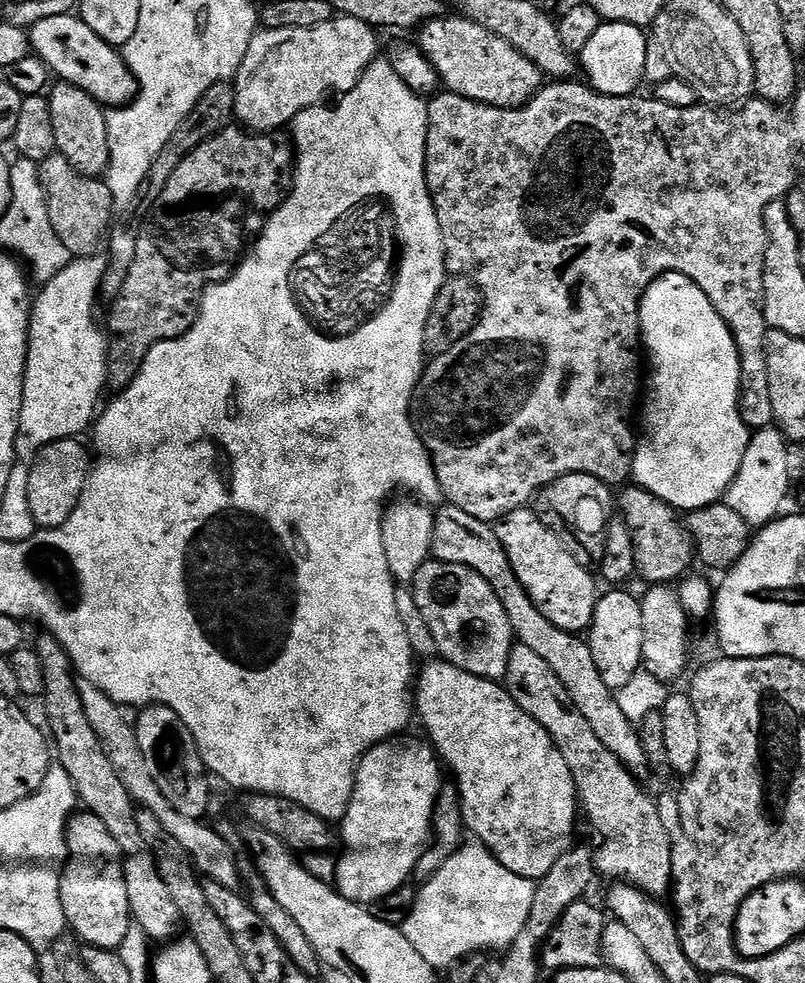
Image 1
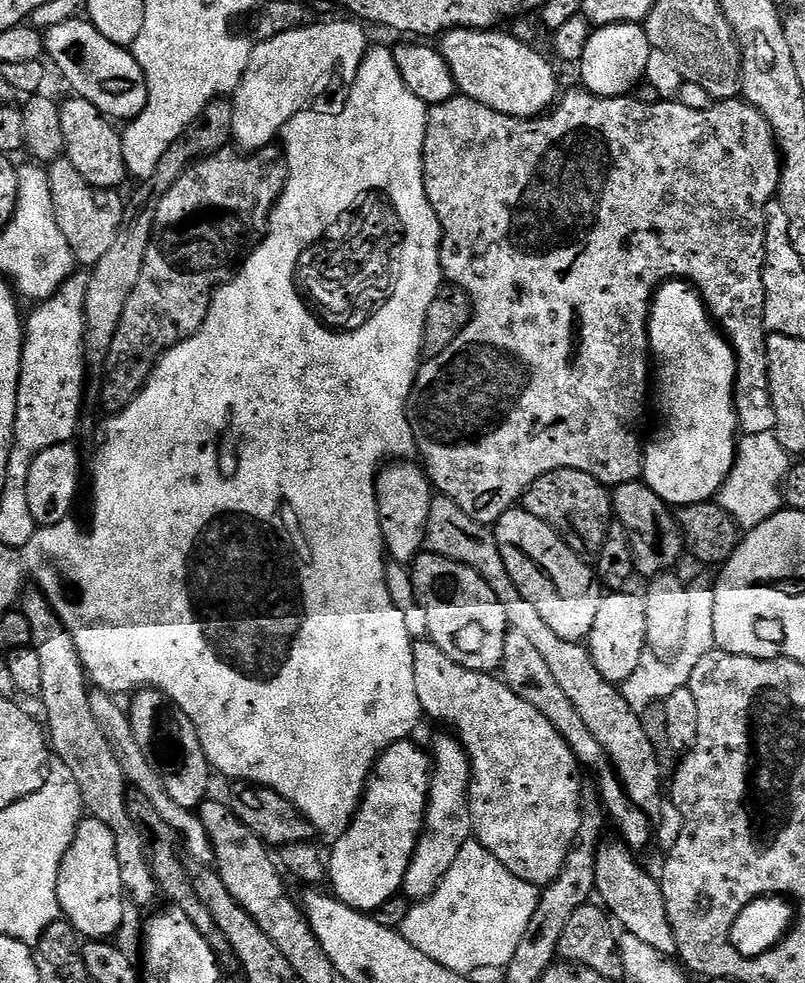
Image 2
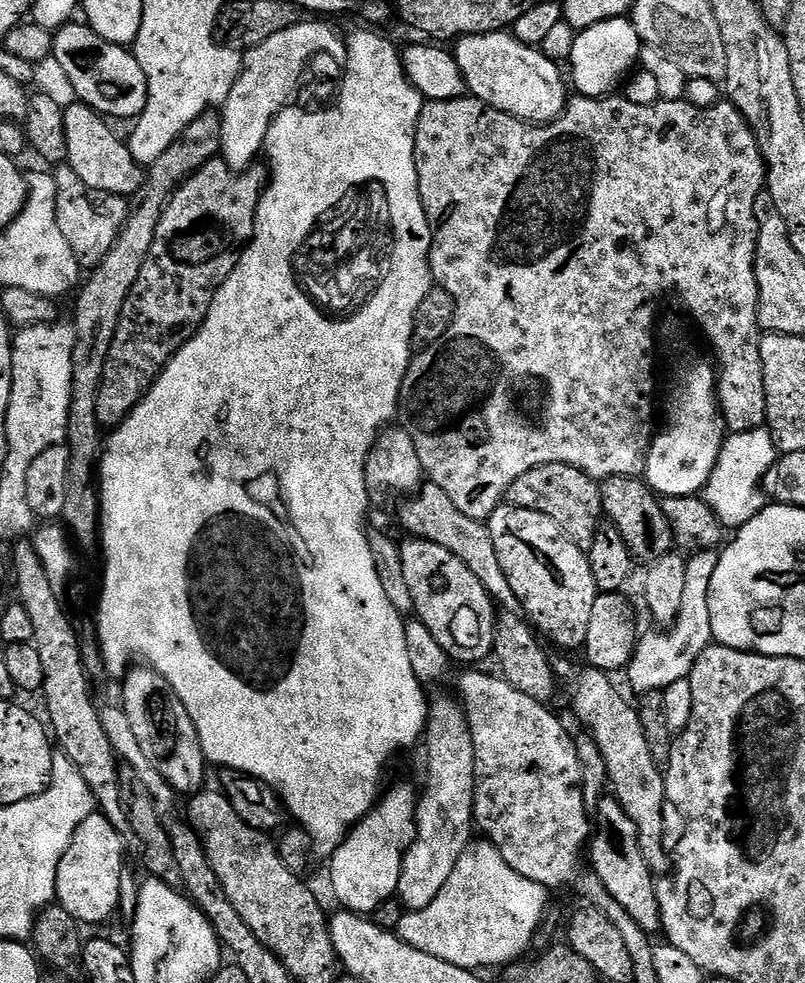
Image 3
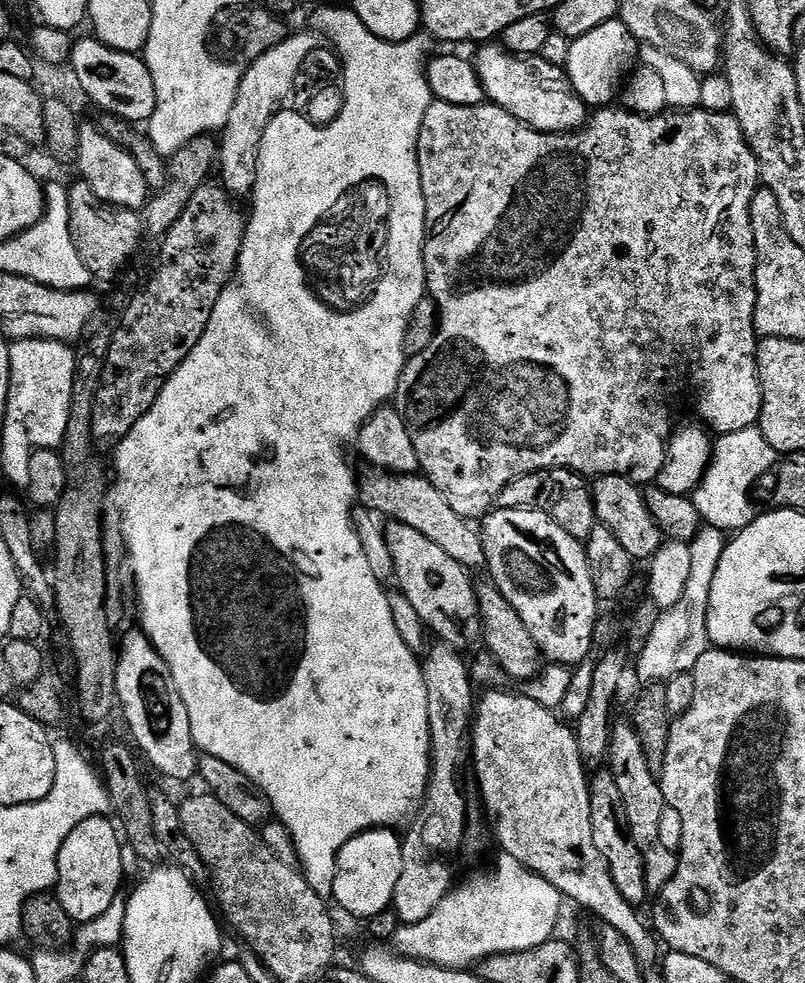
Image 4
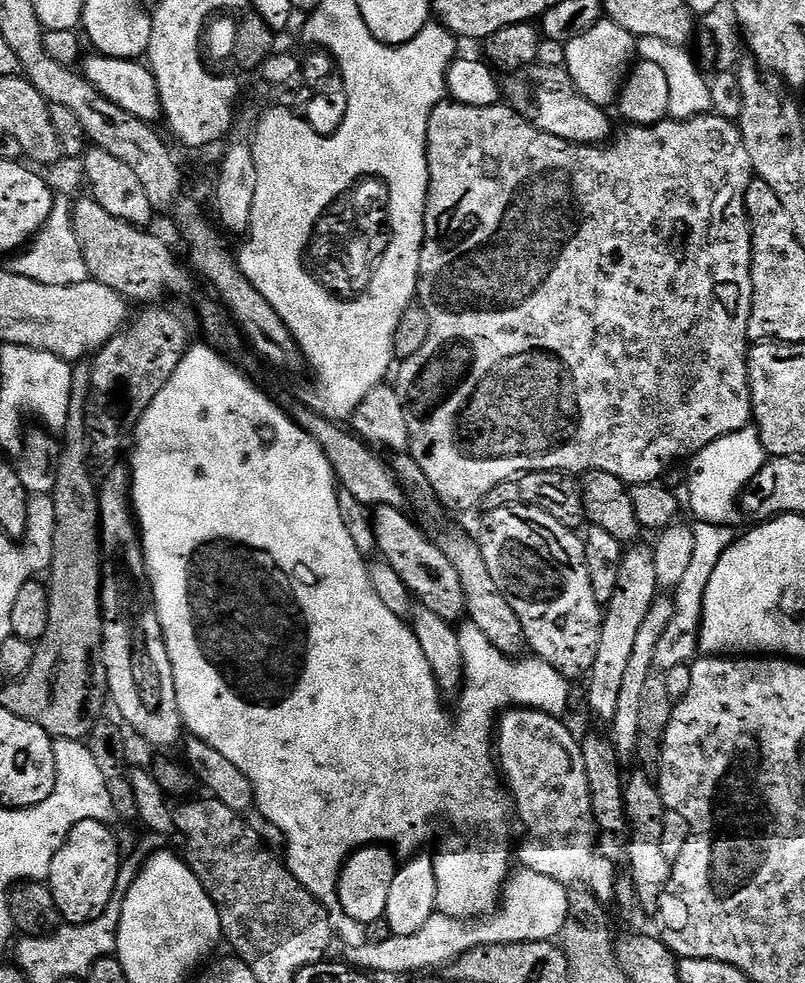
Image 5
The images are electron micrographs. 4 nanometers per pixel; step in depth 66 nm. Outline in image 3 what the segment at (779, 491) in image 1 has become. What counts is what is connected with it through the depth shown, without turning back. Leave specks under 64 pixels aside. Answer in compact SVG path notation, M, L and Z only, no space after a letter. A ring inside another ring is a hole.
M767 427L734 432L725 439L720 458L702 493L703 500L714 510L714 514L718 514L725 529L740 529L766 507L762 491L764 476L775 466L777 459L776 443Z

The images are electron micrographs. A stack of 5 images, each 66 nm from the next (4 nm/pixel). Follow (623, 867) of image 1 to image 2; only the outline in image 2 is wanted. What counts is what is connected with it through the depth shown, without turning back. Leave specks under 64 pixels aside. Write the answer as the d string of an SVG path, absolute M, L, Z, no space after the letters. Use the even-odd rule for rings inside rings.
M510 630L506 634L506 646L502 646L499 671L502 673L504 683L510 686L510 690L514 690L514 694L518 694L518 698L530 702L530 706L534 706L538 714L550 718L550 726L554 726L554 730L562 734L566 746L570 746L570 750L576 756L576 763L585 769L593 768L600 775L598 778L595 777L594 783L596 789L600 791L600 801L604 804L607 819L611 823L613 820L617 830L620 831L617 832L619 839L633 850L641 850L640 848L646 847L648 843L651 845L654 840L653 821L645 812L632 807L632 802L620 784L620 779L617 778L615 771L610 770L608 756L602 750L602 746L595 740L594 734L586 730L582 718L578 718L578 710L574 710L570 698L566 698L566 693L562 691L562 686L558 686L550 666L546 666L545 660L542 659L542 653L518 630Z

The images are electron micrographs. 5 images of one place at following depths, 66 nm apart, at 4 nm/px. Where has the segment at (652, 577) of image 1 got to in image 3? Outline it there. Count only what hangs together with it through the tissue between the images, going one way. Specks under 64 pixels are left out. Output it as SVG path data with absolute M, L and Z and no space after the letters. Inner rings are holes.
M611 476L600 484L602 506L607 523L613 524L626 538L626 546L632 551L633 561L651 566L673 551L674 541L670 522L662 514L661 497L648 487L643 479L635 476Z

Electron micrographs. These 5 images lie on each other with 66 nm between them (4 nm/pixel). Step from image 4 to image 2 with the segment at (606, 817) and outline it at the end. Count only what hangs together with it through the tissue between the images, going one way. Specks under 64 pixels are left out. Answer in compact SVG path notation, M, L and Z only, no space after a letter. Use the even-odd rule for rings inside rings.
M605 839L598 850L595 895L606 909L607 915L619 927L621 924L624 932L634 934L634 938L646 942L646 946L654 946L654 950L658 950L663 956L675 957L677 951L674 930L666 914L666 898L662 898L660 881L636 861L636 856L637 853L623 840Z

